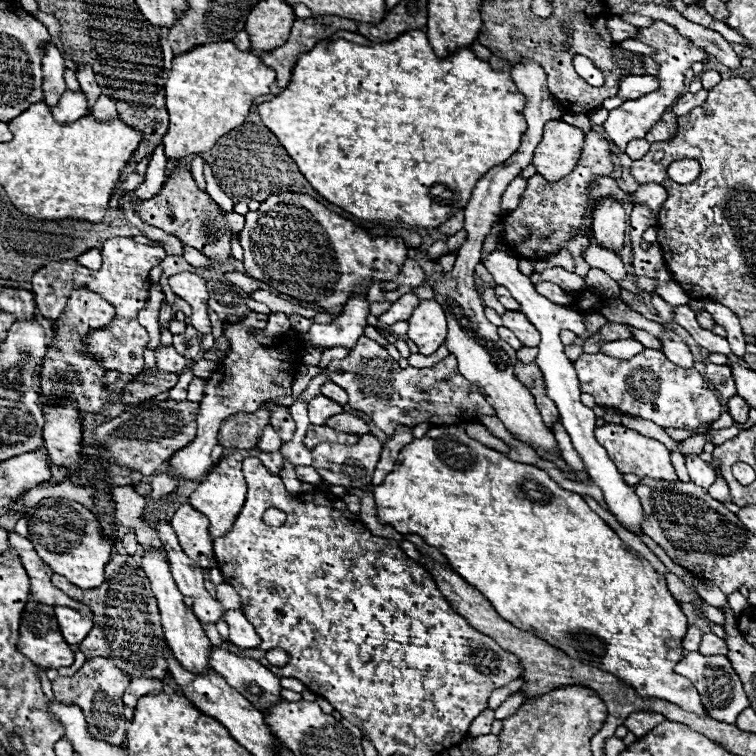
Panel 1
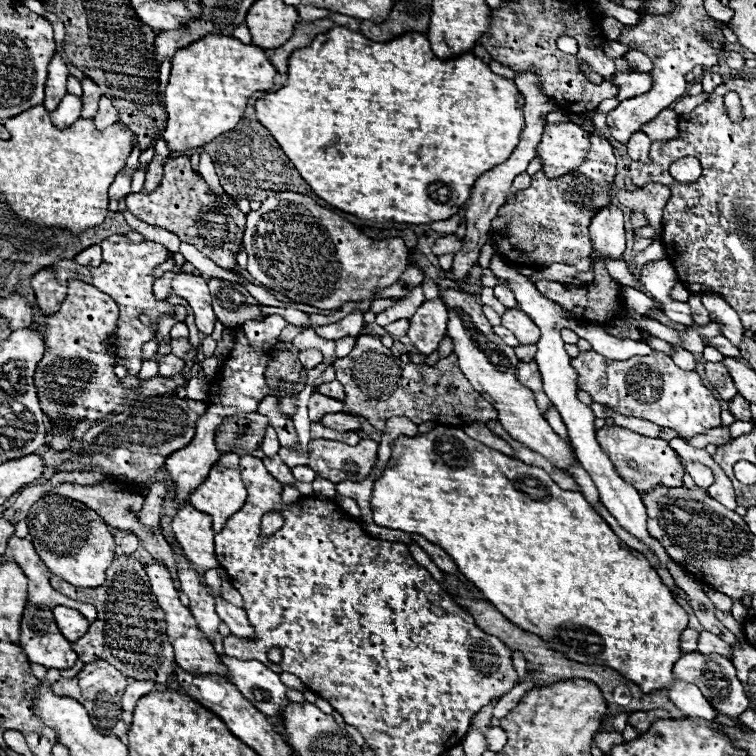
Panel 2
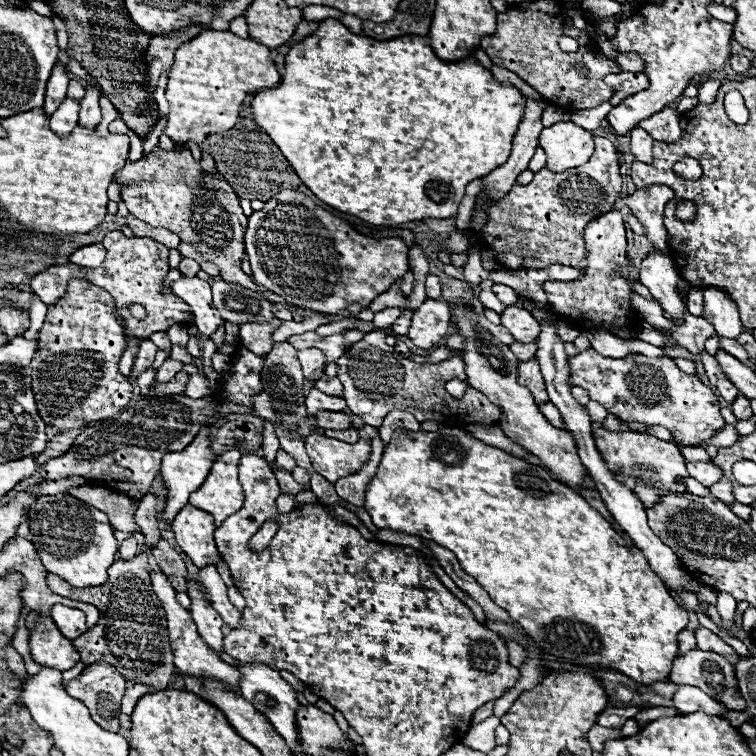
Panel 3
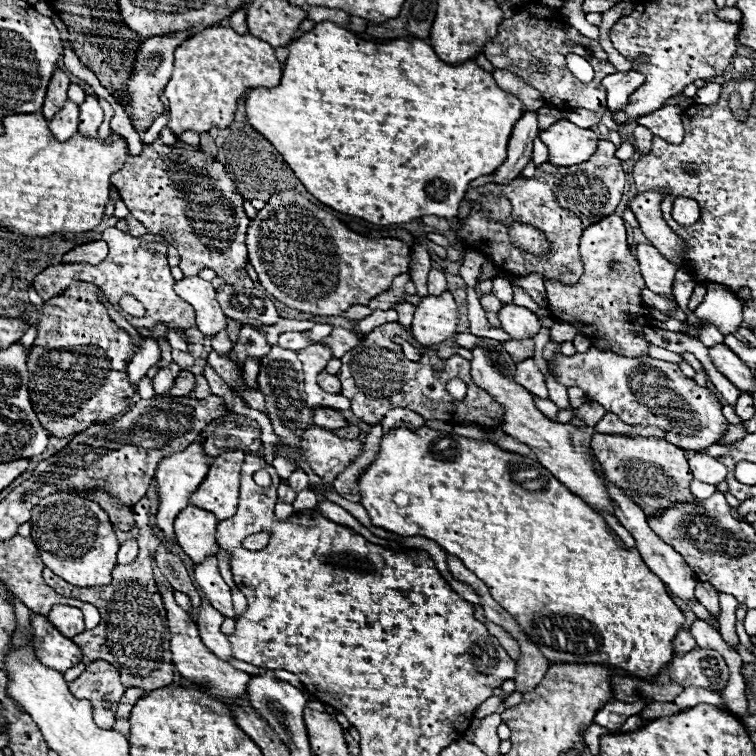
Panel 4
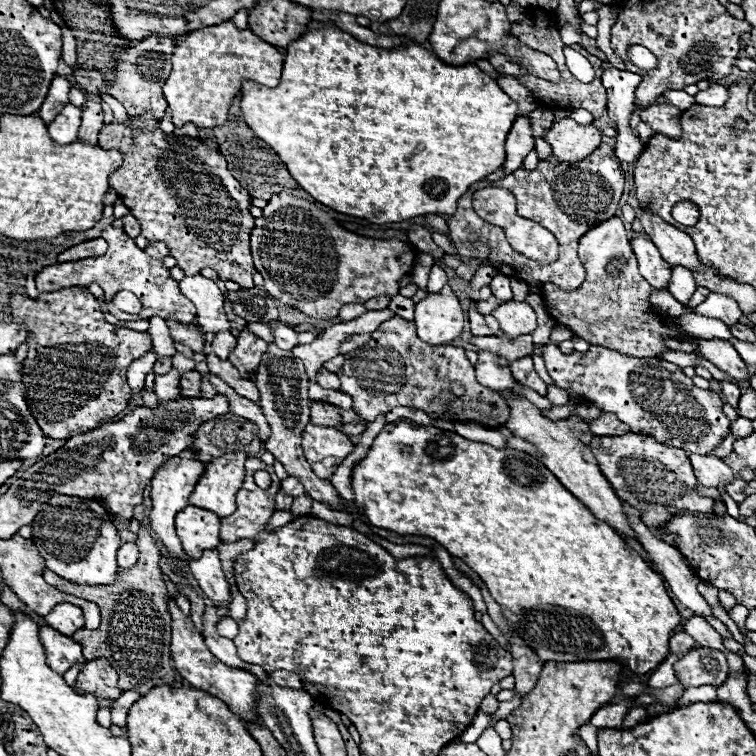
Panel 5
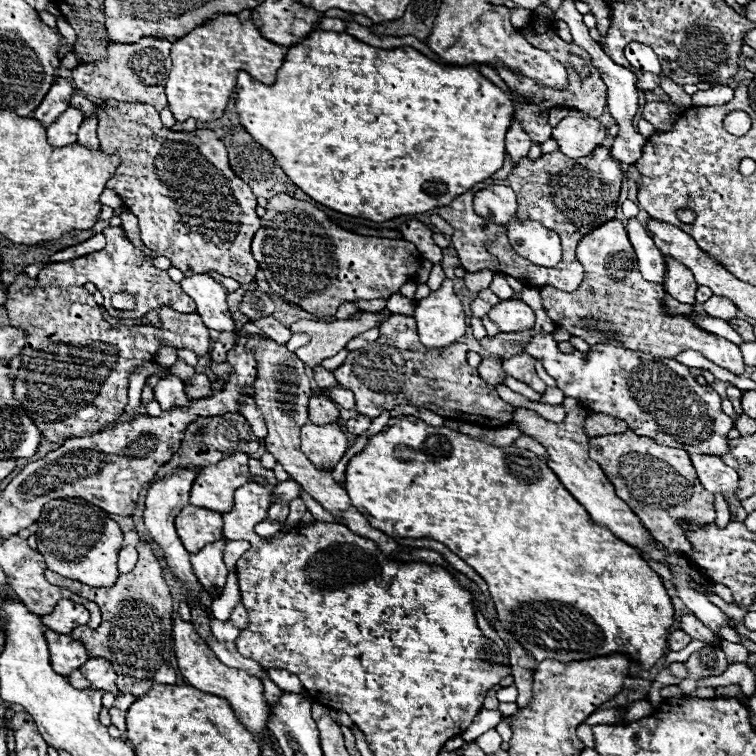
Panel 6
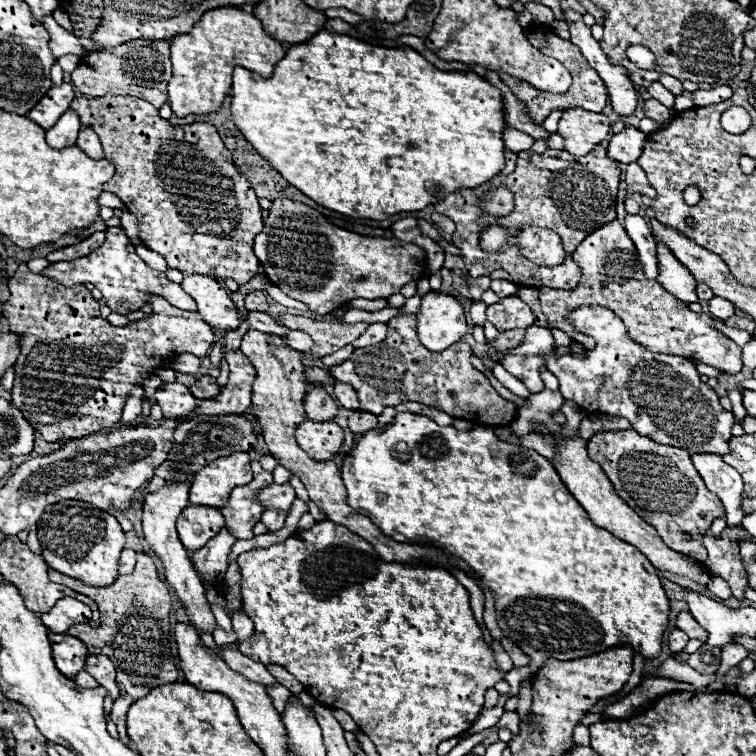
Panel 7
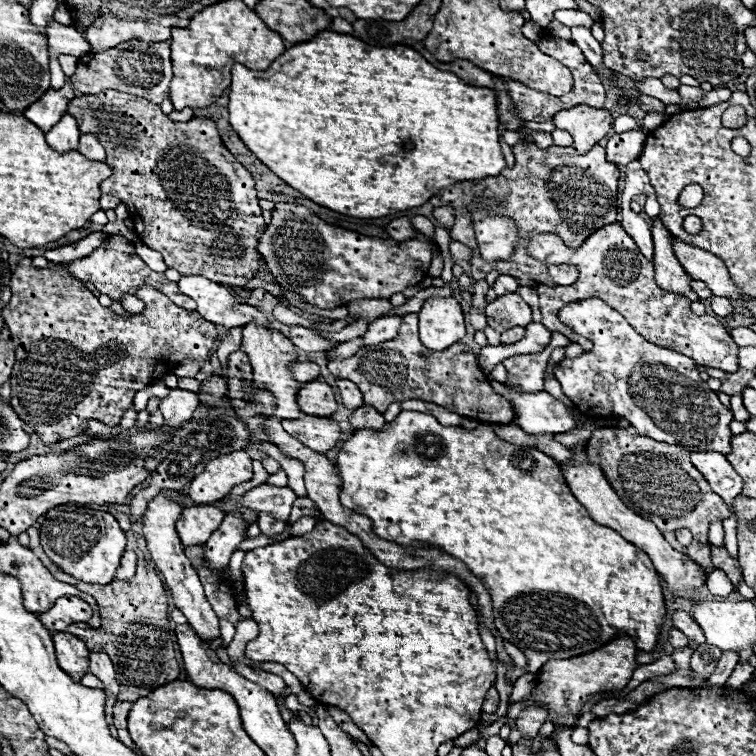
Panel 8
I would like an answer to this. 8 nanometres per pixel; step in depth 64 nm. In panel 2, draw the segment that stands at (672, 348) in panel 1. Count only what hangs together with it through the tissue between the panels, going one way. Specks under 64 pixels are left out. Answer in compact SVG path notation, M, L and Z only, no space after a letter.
M672 344L672 346L674 346L674 352L670 354L670 358L676 362L676 366L680 366L682 370L694 370L694 366L696 366L694 356L686 348L682 348L678 344Z

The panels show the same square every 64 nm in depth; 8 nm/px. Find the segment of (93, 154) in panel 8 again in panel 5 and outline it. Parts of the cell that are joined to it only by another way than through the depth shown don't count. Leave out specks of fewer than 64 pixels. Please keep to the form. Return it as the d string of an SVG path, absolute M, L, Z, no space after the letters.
M86 100L82 106L82 126L78 138L90 144L98 144L100 128L102 128L102 108L94 100Z

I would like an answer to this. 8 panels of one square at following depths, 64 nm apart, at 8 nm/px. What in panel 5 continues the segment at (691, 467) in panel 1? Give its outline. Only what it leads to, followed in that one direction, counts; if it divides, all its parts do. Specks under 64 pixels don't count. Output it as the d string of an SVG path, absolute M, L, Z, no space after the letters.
M692 454L690 462L692 462L692 468L694 468L694 476L704 486L724 488L734 478L734 472L730 470L730 466L726 466L718 456Z

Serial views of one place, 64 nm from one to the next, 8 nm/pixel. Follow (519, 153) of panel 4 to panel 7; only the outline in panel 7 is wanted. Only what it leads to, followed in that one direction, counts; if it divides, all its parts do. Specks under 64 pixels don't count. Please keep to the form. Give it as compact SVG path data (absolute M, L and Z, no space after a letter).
M508 128L508 130L504 130L504 144L506 144L508 150L512 150L512 152L518 154L518 152L530 150L530 146L534 144L534 140L528 134L524 134L524 132L516 130L516 128Z

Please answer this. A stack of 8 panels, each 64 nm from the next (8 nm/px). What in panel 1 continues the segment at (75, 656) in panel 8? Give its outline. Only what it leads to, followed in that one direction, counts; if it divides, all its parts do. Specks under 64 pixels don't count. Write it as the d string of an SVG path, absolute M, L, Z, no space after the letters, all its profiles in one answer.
M28 600L24 606L16 648L40 668L62 668L74 664L74 652L60 634L54 606L36 600Z

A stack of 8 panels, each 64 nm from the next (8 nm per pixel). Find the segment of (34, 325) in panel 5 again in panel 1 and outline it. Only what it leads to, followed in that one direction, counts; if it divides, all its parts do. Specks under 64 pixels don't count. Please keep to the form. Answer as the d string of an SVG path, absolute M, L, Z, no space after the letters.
M76 288L72 292L66 304L66 314L62 316L62 320L56 320L54 344L46 352L40 378L38 378L46 398L58 398L58 396L74 398L78 402L82 416L88 412L100 412L104 408L104 404L110 400L110 392L106 392L102 384L102 378L106 372L100 370L94 358L86 356L86 346L80 342L80 338L94 328L106 326L112 318L114 318L114 308L106 300L102 300L98 294L86 288Z

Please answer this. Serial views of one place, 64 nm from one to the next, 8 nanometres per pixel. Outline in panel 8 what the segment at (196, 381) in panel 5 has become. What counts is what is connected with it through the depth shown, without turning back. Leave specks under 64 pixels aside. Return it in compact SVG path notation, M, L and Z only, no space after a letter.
M210 376L208 380L200 382L198 394L212 394L212 396L222 396L226 392L226 382L222 376Z

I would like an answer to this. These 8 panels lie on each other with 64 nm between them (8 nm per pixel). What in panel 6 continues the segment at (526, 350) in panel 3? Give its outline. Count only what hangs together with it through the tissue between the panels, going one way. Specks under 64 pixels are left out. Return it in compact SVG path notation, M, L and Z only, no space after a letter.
M500 332L496 336L486 336L480 340L482 348L488 350L490 354L498 356L498 358L512 358L524 352L524 348L528 346L528 342L532 340L532 332Z

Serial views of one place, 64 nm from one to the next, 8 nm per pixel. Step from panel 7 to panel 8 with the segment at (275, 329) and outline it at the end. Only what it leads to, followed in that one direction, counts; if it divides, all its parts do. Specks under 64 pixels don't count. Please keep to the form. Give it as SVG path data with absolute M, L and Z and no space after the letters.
M182 276L178 280L182 294L194 298L198 302L198 312L202 318L216 326L236 328L246 326L248 322L256 322L258 326L270 326L270 318L260 312L258 308L238 304L236 298L230 294L230 288L212 282L204 276Z

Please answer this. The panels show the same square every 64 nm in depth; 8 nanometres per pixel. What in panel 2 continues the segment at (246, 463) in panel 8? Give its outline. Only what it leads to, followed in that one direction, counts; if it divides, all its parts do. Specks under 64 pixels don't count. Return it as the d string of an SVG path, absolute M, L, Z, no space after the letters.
M222 454L210 470L208 478L190 494L188 502L212 516L212 530L218 534L230 516L234 516L246 500L246 486L240 478L240 456Z

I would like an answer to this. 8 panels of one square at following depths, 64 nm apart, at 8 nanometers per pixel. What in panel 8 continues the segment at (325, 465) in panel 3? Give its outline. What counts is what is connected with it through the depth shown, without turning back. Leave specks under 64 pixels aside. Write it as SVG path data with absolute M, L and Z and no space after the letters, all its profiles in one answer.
M304 414L304 418L294 422L282 422L282 426L290 436L294 436L318 454L326 454L340 440L340 426L332 418L316 418Z

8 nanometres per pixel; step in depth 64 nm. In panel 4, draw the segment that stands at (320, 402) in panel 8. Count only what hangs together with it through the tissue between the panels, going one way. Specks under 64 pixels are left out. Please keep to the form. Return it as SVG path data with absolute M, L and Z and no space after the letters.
M326 408L314 410L314 424L322 426L322 428L328 428L328 430L336 430L336 428L348 426L348 422L342 416L342 412L338 412L338 410L326 410Z

